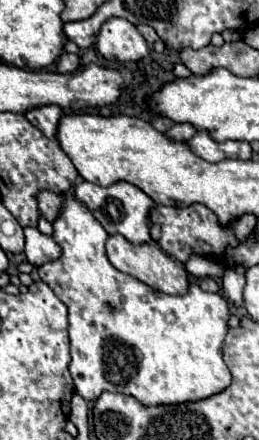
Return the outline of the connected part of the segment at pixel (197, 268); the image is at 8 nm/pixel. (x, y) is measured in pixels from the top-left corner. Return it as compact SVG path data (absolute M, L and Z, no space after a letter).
M192 255L192 259L188 259L186 263L186 271L198 279L204 277L212 277L216 281L220 281L220 275L224 273L224 269L218 263L212 263L212 259L200 259L196 255Z

